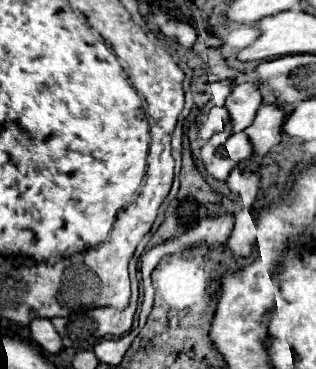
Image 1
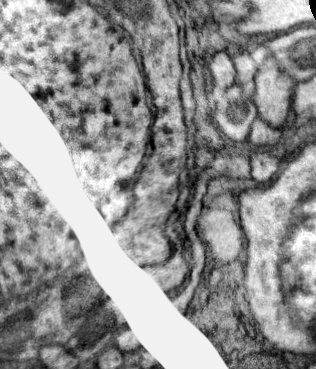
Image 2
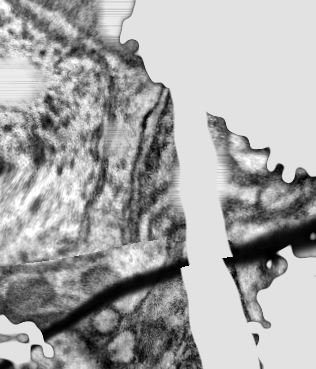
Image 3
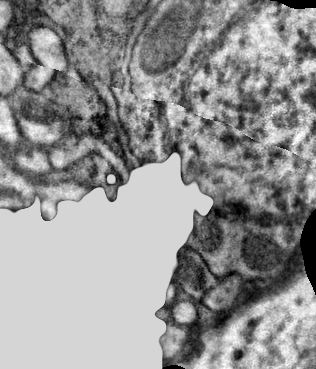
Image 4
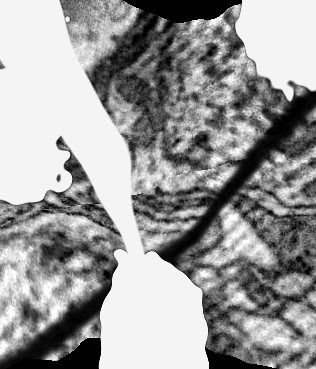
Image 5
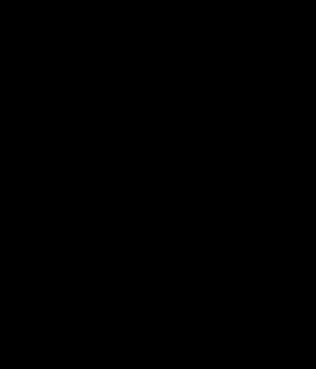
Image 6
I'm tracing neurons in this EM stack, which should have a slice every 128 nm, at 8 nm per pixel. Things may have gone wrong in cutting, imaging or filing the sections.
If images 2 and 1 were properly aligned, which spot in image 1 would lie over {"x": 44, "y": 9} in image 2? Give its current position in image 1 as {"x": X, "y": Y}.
{"x": 52, "y": 14}

